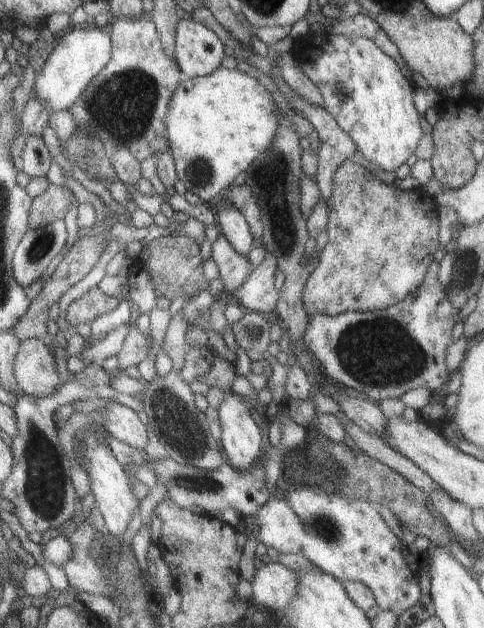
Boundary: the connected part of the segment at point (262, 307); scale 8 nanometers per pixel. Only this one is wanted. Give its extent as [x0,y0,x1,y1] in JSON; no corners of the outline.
[232,251,278,314]

